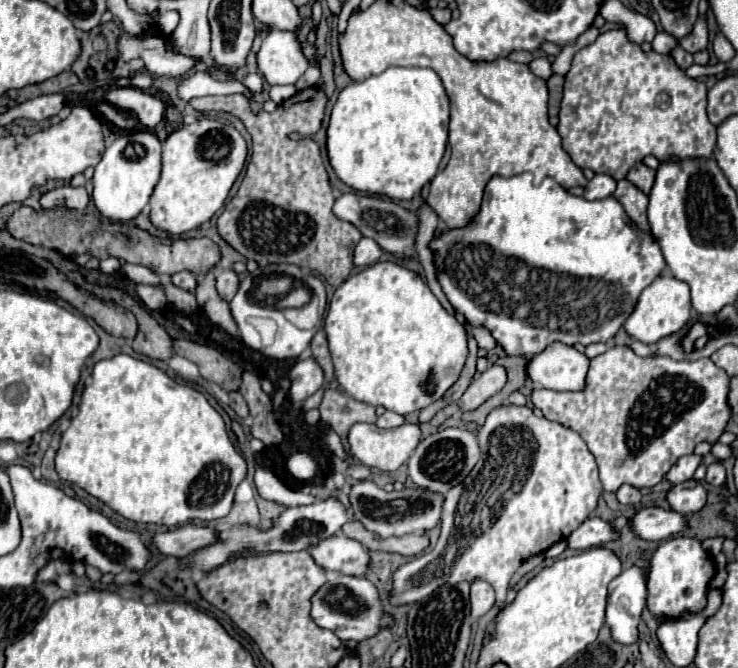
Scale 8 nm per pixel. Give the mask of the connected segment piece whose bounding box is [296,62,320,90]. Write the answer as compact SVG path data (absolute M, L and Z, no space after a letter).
M310 62L304 76L296 82L296 90L302 90L302 86L314 86L318 80L320 80L320 70L316 68L316 64Z

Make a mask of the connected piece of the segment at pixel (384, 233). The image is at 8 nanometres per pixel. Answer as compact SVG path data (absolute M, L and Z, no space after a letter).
M344 192L334 200L332 212L338 220L346 220L346 222L354 224L362 232L362 236L372 238L382 250L388 250L388 252L392 252L400 258L406 258L406 254L404 254L406 248L414 248L414 238L416 238L416 230L418 230L416 214L410 212L410 210L400 208L392 200L382 200L378 196L362 196L362 194L354 194L354 192Z

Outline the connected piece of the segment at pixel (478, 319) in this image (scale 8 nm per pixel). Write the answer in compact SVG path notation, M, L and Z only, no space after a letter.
M530 172L516 174L516 176L510 176L510 178L492 176L492 180L484 188L484 198L482 198L480 210L470 220L470 224L466 224L464 228L446 228L438 236L432 238L430 250L432 250L432 260L434 260L434 266L436 266L436 278L442 286L442 290L444 290L446 298L450 300L450 304L460 314L464 314L466 320L472 326L484 326L486 330L490 330L490 334L498 340L498 344L504 348L504 352L508 356L520 356L522 354L526 358L534 358L544 348L548 348L552 342L562 342L562 344L568 344L568 346L574 346L576 342L580 342L584 346L594 344L594 342L608 342L620 330L620 326L626 322L626 318L632 314L634 302L638 300L638 294L646 286L650 286L650 282L656 276L660 276L662 270L666 268L662 250L650 234L640 232L630 222L630 218L626 218L626 212L622 210L622 206L616 198L610 196L610 198L604 198L604 200L588 202L584 198L568 194L552 178L544 178L538 186L532 180L534 180L534 176Z

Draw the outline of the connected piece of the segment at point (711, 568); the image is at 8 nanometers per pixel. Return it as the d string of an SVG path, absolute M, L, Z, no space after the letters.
M680 536L680 542L664 542L652 554L648 566L648 610L656 620L688 620L704 610L708 580L714 578L716 564L696 538Z

